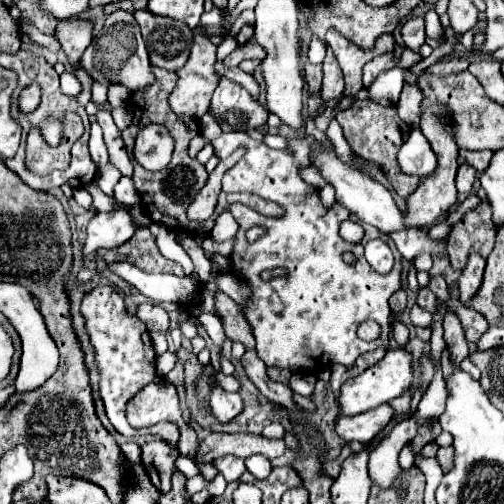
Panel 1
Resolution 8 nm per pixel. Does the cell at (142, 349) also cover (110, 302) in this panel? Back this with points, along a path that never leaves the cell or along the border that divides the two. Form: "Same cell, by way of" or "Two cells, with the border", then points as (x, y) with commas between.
Same cell, by way of (107, 317)

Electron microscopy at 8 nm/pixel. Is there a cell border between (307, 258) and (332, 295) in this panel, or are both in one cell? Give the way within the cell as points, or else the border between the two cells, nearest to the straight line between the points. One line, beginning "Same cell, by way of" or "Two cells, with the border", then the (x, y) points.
Same cell, by way of (337, 274)

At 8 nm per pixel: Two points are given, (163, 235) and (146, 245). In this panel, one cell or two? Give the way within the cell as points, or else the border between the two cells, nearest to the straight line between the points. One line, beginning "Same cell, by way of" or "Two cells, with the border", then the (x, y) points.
Two cells, with the border (149, 228), (150, 232), (156, 237), (160, 252), (179, 262), (184, 269), (185, 275)

